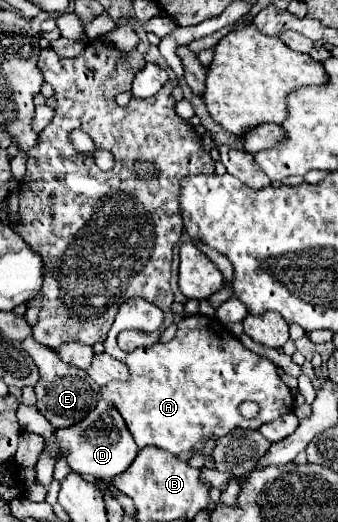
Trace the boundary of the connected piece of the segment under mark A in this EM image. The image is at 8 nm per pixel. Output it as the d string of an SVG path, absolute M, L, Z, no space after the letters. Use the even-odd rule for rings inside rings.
M128 300L120 306L118 316L116 316L106 340L104 340L104 352L110 354L112 358L116 358L118 362L126 364L130 378L124 380L124 382L114 380L114 382L106 384L102 388L102 398L114 402L118 412L122 412L122 418L126 420L128 428L130 428L130 432L132 432L132 436L134 436L134 440L140 448L158 446L158 448L178 456L178 454L190 452L200 440L218 440L234 428L258 430L262 424L272 422L272 420L294 410L294 394L280 380L276 366L268 358L254 354L248 348L244 348L244 344L236 336L232 336L226 326L218 324L216 318L208 318L208 316L202 316L202 314L184 316L178 322L176 336L166 344L156 342L152 346L140 346L132 352L124 352L116 344L116 336L122 330L130 330L130 328L158 330L160 324L162 324L162 310L160 308L156 308L154 304L150 304L146 300ZM244 400L252 400L262 408L262 412L256 420L246 420L246 418L240 416L238 406Z

